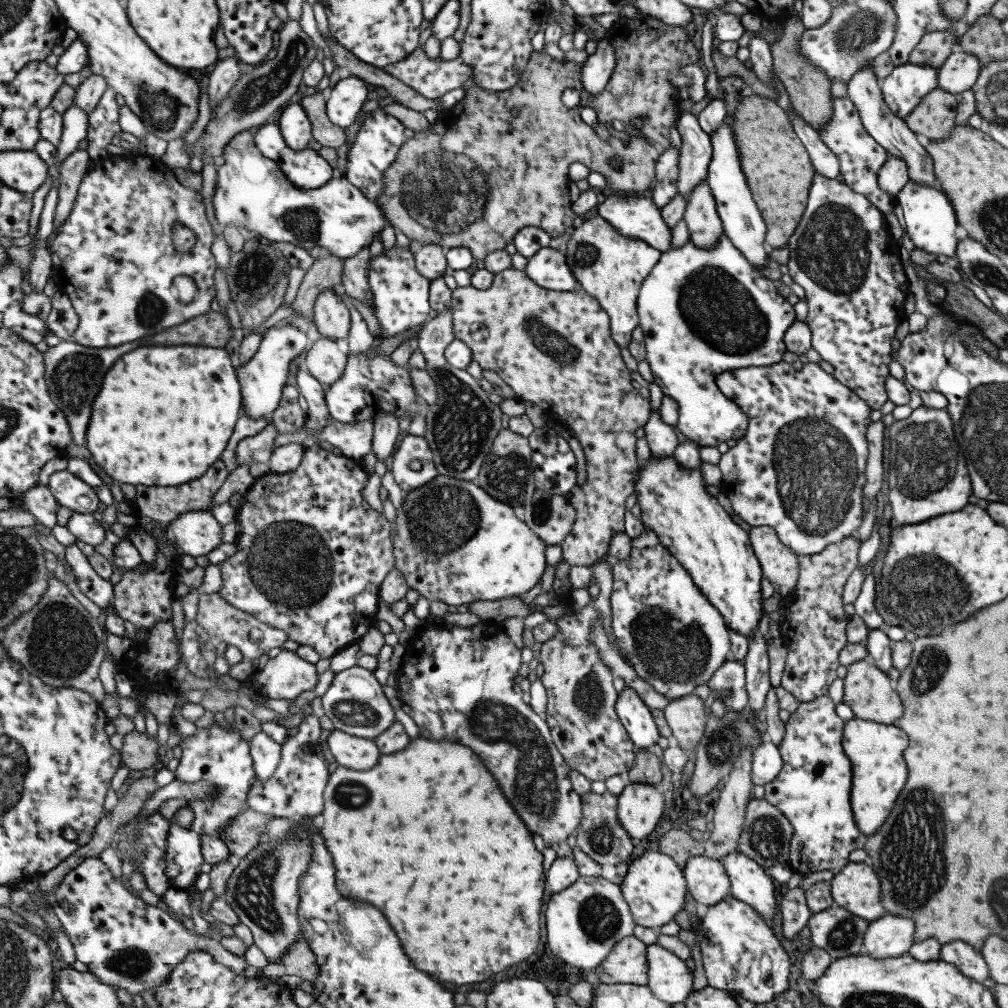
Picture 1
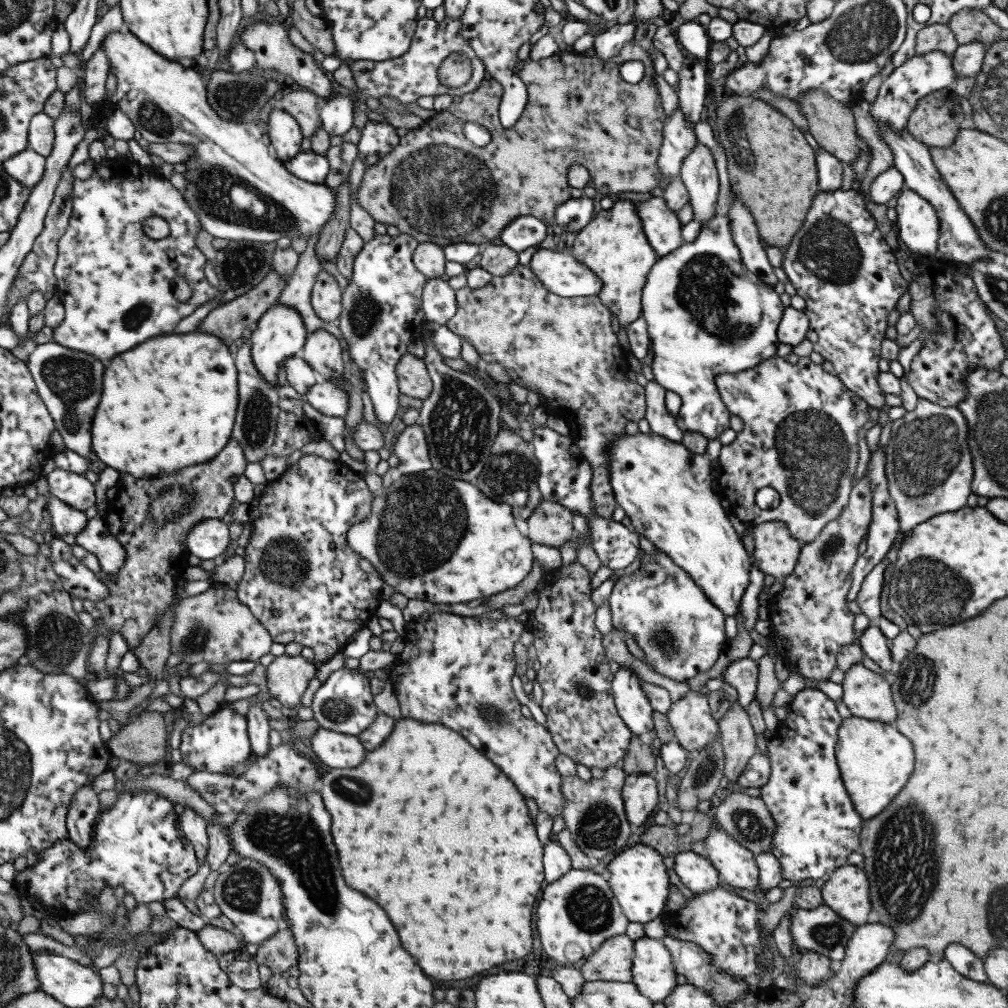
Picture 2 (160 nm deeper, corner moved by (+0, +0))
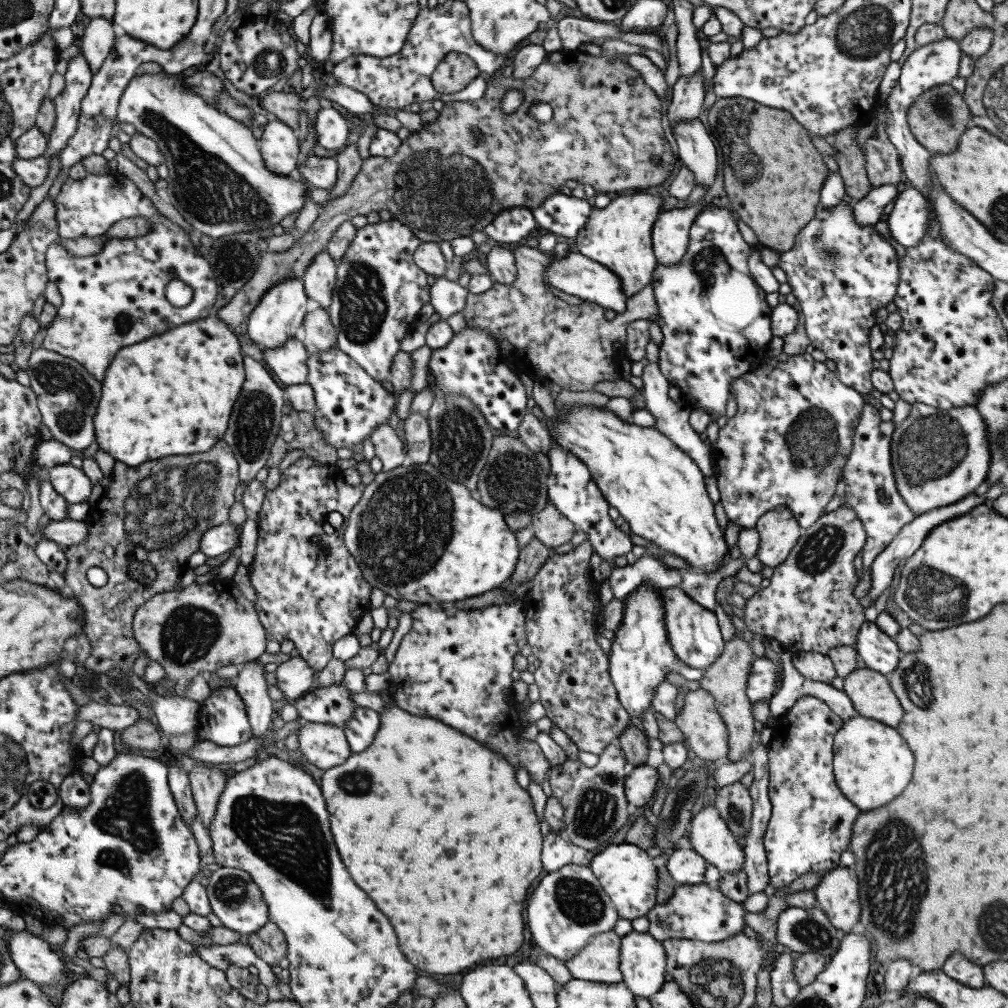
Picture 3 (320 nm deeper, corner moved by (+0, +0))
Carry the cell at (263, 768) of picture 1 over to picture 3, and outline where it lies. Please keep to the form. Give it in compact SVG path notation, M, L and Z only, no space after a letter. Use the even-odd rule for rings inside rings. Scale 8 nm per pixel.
M256 659L244 662L239 665L231 686L245 705L252 734L258 737L268 732L276 707L267 695L263 674L263 665Z

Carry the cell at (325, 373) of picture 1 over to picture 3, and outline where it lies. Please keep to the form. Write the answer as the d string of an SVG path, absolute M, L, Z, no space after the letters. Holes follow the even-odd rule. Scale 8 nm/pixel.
M324 308L306 312L298 332L308 355L327 352L336 346L336 332Z

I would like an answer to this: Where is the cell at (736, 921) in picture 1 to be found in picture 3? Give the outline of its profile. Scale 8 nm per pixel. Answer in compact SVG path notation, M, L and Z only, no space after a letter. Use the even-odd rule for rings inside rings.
M699 883L696 885L677 884L666 903L655 903L645 915L649 921L647 932L655 940L689 939L701 942L719 942L733 936L745 927L741 903L723 896L715 885Z

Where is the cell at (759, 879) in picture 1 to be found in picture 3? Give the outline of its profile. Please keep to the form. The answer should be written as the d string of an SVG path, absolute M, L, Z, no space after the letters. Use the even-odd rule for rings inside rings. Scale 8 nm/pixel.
M707 799L704 807L690 818L690 823L688 842L690 848L700 854L701 858L704 858L708 864L715 866L720 874L727 871L735 874L742 869L744 852L738 846L736 837L729 832L728 825L719 816L719 811L714 807L710 799Z

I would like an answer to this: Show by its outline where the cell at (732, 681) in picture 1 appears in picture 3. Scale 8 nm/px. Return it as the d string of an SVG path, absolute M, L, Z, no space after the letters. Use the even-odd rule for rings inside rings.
M767 657L753 658L745 685L747 699L753 704L757 701L770 701L774 696L775 679L780 674L778 662Z

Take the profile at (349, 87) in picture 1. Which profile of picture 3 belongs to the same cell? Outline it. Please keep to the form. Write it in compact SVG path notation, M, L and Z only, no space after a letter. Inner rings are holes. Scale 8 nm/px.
M323 104L315 118L317 145L327 151L339 152L350 140L350 132L341 110Z

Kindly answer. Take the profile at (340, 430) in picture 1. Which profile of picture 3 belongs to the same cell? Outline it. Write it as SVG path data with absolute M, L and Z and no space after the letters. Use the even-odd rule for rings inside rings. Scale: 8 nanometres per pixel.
M389 424L376 426L369 436L374 448L374 455L381 461L382 472L387 472L406 463L404 444Z

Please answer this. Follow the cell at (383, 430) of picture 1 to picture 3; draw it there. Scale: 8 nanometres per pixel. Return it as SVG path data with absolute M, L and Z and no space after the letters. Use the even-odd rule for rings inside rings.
M395 219L377 224L366 224L355 231L344 255L336 264L336 279L331 289L331 300L326 308L336 332L336 347L357 363L373 381L383 384L388 380L391 360L400 351L399 342L415 326L419 309L429 301L427 273L412 259L413 251L421 241Z

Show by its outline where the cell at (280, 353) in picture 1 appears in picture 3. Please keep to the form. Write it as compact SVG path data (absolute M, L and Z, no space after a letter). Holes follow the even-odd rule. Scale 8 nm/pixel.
M289 277L272 284L270 289L261 295L256 307L247 315L245 330L247 336L258 345L260 350L273 350L284 345L287 339L299 337L299 328L304 314L307 312L307 295L305 294L302 279Z

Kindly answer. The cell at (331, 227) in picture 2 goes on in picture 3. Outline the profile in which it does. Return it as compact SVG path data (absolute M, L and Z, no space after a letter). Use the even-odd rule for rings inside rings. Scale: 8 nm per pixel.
M355 136L333 157L337 165L336 183L329 190L329 200L343 194L350 187L353 177L359 172L362 160L357 154L354 139Z

